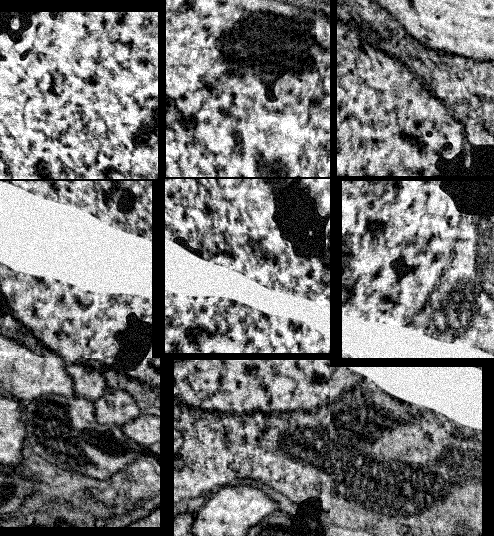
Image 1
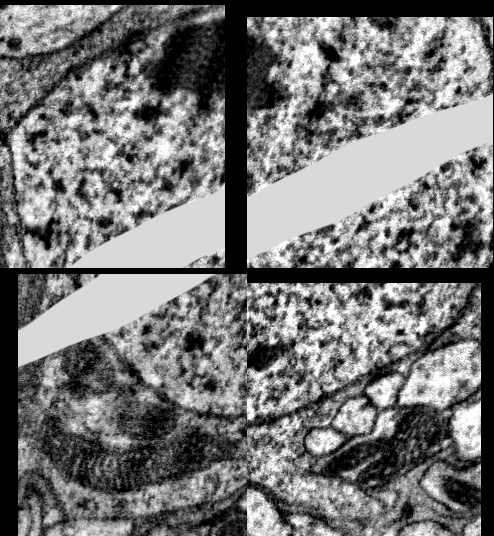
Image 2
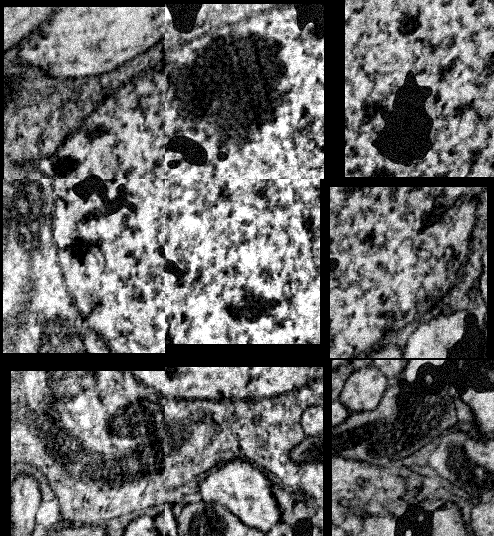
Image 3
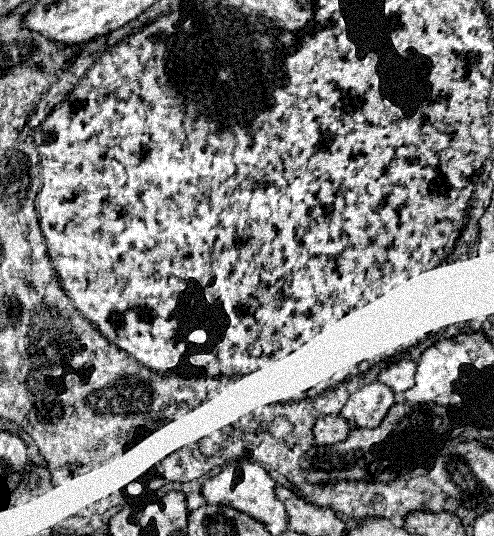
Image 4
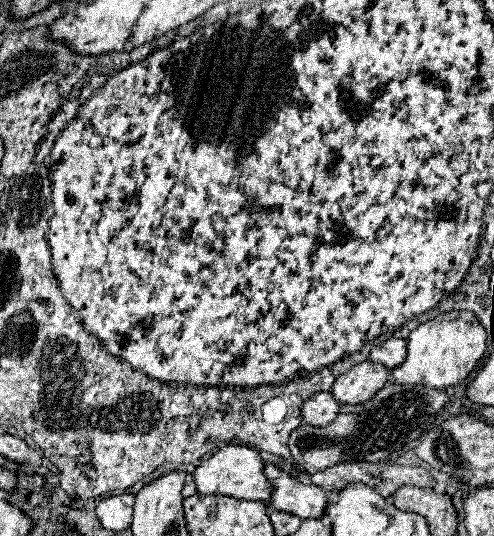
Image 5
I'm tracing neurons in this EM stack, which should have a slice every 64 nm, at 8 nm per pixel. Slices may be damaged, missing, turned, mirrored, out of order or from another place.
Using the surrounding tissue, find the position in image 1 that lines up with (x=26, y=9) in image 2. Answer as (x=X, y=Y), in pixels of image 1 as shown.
(x=447, y=2)

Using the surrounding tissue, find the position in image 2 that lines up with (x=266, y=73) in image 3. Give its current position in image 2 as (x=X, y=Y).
(x=257, y=62)

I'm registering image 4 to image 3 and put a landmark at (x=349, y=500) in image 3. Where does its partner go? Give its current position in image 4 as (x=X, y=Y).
(x=354, y=518)

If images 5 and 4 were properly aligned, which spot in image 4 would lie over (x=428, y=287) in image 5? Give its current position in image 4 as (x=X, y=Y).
(x=417, y=261)

